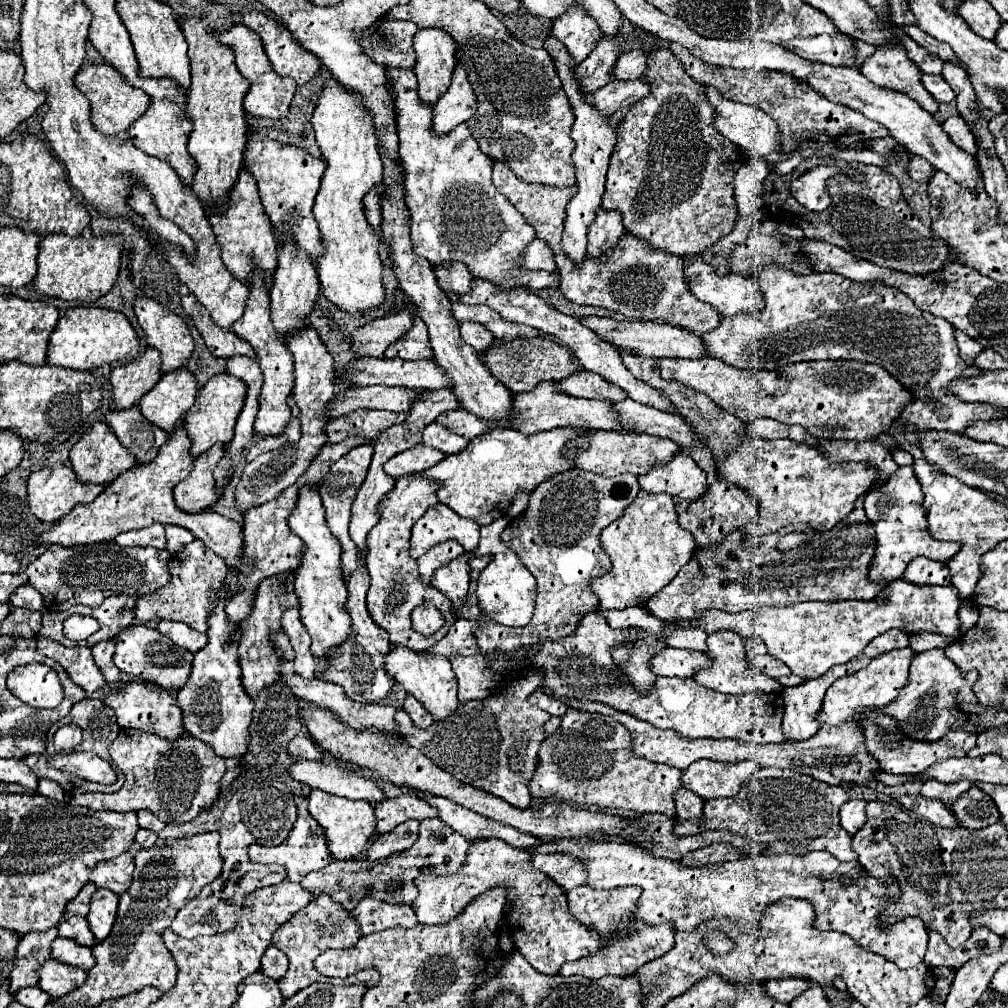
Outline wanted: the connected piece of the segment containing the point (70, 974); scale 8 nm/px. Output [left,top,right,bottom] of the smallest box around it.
[38,957,86,997]

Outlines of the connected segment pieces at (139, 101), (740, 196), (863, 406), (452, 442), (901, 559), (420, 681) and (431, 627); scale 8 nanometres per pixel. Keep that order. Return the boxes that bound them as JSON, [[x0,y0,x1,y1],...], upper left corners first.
[[74,65,150,135],[734,159,768,217],[660,357,912,439],[424,423,468,455],[864,467,958,583],[386,645,458,719],[412,605,444,635]]

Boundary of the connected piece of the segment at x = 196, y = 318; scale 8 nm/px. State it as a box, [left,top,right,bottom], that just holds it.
[182,295,256,359]

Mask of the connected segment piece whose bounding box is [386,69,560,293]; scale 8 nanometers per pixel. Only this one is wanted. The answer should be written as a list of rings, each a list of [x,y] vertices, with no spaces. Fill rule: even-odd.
[[[390,69],[388,79],[396,91],[396,129],[400,137],[400,159],[404,165],[404,191],[406,191],[406,205],[410,209],[410,237],[412,247],[418,257],[428,259],[434,267],[442,267],[446,263],[464,263],[472,277],[492,281],[494,285],[500,285],[504,291],[512,287],[530,289],[534,293],[542,289],[558,289],[560,287],[560,275],[556,271],[522,271],[516,277],[510,277],[510,263],[524,251],[524,247],[534,239],[534,229],[524,221],[522,213],[514,209],[514,205],[504,199],[496,187],[492,185],[492,159],[484,155],[474,141],[472,133],[468,131],[466,123],[456,125],[450,133],[444,137],[436,135],[430,127],[430,121],[434,117],[432,105],[424,105],[420,97],[414,91],[416,75],[414,71],[404,69]]]

